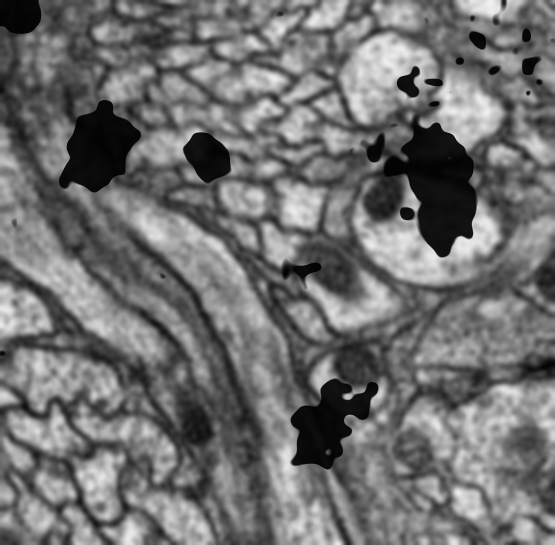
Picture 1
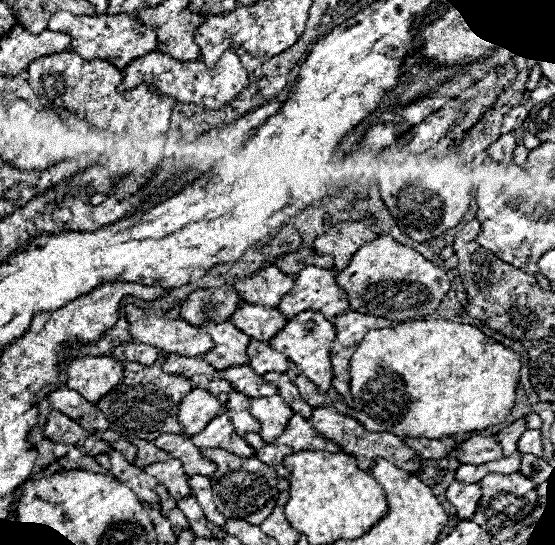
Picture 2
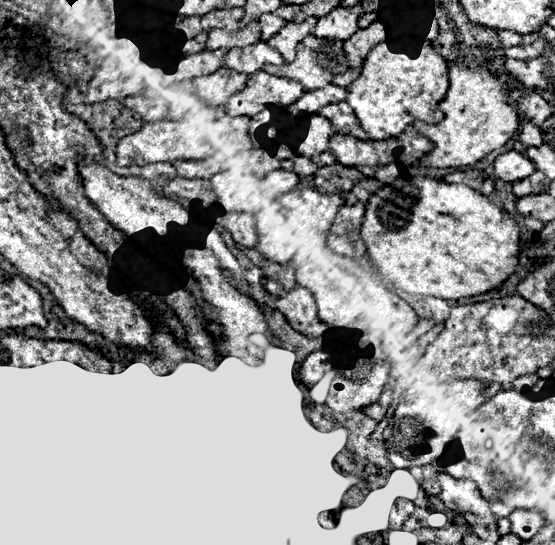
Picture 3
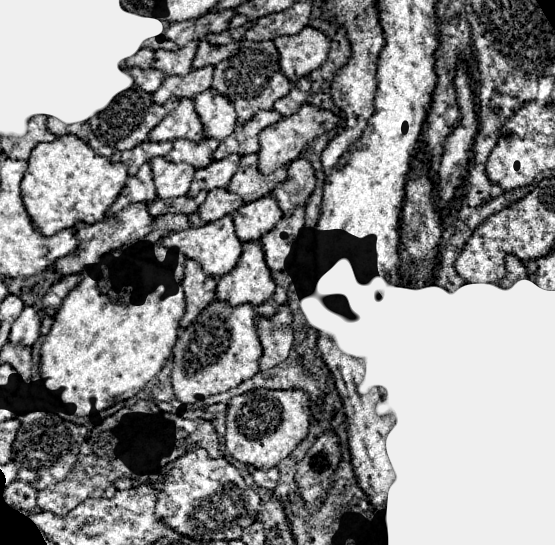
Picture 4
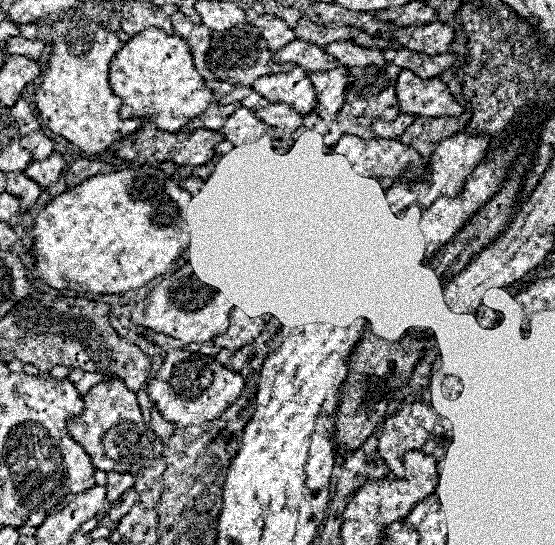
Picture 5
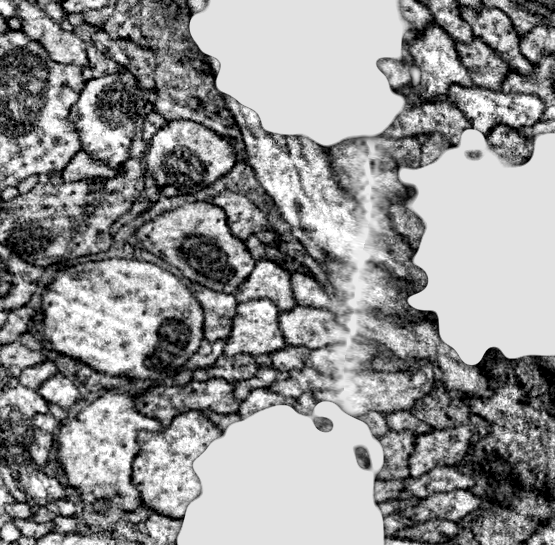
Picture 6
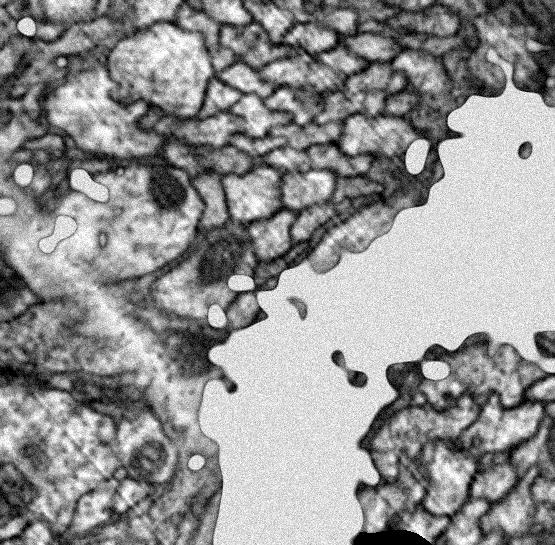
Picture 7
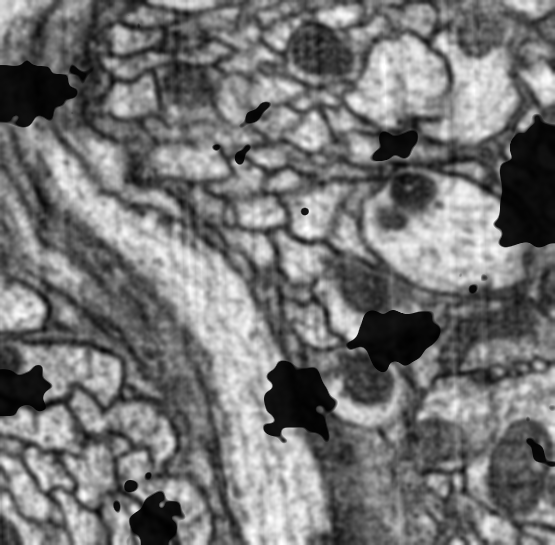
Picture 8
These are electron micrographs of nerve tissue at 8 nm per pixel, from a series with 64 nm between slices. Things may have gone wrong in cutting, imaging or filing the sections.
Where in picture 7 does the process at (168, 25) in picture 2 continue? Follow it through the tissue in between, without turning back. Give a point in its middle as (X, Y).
(450, 474)

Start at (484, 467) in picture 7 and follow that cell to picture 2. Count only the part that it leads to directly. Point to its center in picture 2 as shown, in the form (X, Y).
(128, 0)

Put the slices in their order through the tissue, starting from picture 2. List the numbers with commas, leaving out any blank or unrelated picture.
2, 4, 8, 5, 6, 3, 1, 7

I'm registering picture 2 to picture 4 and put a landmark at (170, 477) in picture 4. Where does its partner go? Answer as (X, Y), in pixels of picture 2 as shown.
(516, 250)

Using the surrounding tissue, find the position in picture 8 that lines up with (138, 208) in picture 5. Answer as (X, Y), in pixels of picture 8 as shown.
(416, 208)

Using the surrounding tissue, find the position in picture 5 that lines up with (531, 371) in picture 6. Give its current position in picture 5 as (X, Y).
(525, 162)

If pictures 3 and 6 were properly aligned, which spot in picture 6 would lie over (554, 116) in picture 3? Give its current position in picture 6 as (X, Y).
(24, 450)

